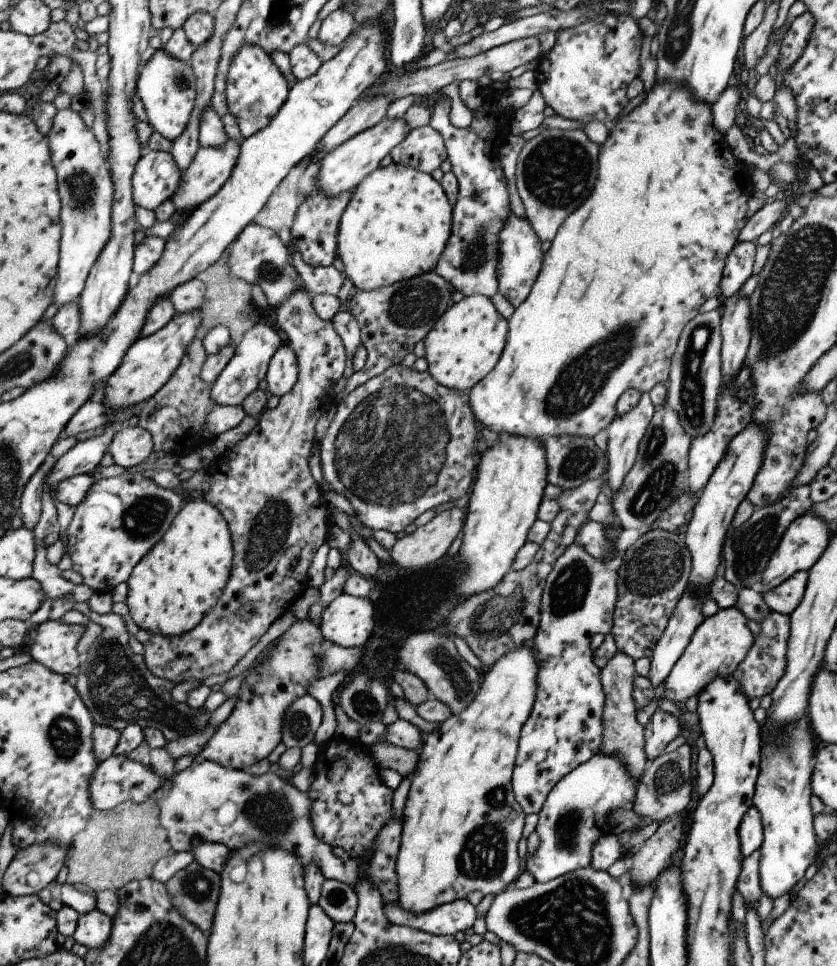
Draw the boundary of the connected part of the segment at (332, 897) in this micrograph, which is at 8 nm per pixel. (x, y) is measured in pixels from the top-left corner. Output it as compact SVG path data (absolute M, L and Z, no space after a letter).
M326 879L317 904L335 923L347 923L354 920L358 901L355 888L337 880Z

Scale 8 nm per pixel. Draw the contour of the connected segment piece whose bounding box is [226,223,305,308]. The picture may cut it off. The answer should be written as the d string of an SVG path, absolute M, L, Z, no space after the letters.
M250 223L231 244L226 258L229 273L250 284L259 284L269 304L278 308L293 293L294 289L305 289L296 267L289 263L289 250L276 231Z

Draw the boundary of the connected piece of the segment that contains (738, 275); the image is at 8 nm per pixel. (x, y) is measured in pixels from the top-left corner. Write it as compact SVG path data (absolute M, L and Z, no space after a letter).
M742 241L733 246L725 260L723 278L719 284L719 290L727 299L740 291L747 278L750 278L754 257L756 256L756 242Z

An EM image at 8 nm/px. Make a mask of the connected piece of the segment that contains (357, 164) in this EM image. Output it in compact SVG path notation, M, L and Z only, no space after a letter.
M384 117L378 124L355 134L346 142L339 144L335 149L319 155L320 170L318 173L319 191L324 191L327 195L339 195L344 191L354 191L355 188L378 167L380 162L391 153L391 150L398 146L410 133L410 127L403 117Z

